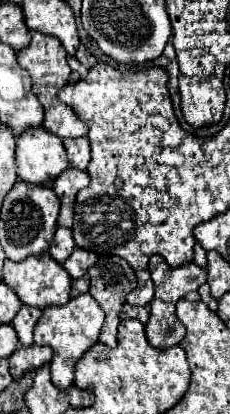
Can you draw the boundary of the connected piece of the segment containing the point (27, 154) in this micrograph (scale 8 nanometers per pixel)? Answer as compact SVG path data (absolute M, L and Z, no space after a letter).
M44 127L26 129L16 141L16 173L30 185L52 187L56 177L66 171L68 157L62 139Z

